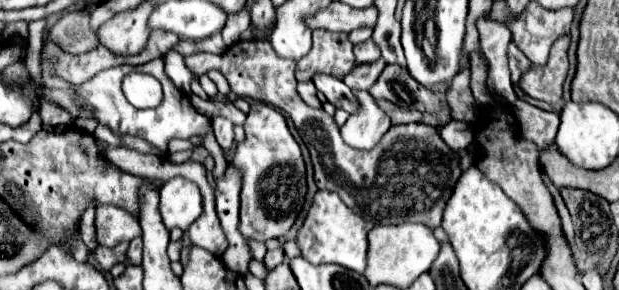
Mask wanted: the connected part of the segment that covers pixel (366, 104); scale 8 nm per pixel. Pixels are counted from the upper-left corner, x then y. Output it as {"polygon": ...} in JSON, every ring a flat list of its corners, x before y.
{"polygon":[[357,92,357,98,361,102,361,110,357,114,351,114,349,120,341,126,341,136,351,148,371,150,391,128,391,120,375,104,369,92]]}

